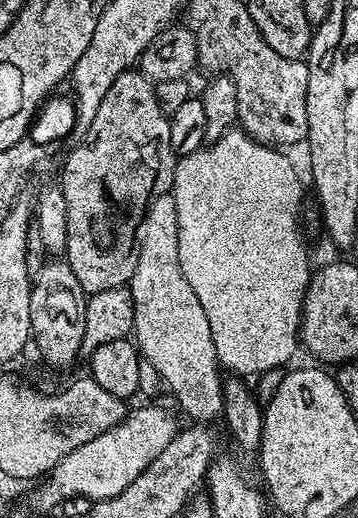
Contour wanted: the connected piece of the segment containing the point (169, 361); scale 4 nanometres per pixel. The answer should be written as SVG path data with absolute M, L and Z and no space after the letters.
M171 194L153 195L152 201L148 203L148 208L144 212L144 221L140 223L138 229L138 266L134 270L131 282L132 301L134 302L134 343L140 349L140 355L145 361L152 363L152 368L168 383L170 391L176 395L176 400L180 403L179 411L185 417L189 416L192 422L212 422L208 420L219 421L224 411L224 388L222 385L222 365L220 359L216 356L214 350L214 334L210 334L210 322L206 322L206 313L202 311L202 302L198 302L198 297L194 294L194 290L190 290L190 282L186 282L186 278L180 269L178 262L178 210L176 209L176 200Z

